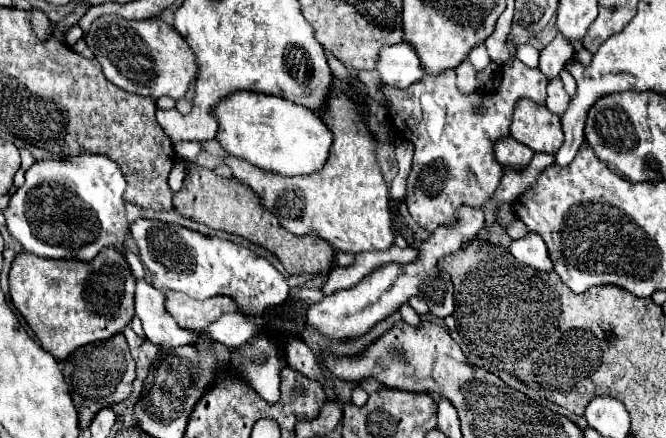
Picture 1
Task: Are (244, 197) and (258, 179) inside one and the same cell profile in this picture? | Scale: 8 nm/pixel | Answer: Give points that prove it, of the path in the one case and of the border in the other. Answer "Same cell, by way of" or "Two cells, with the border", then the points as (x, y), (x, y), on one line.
Two cells, with the border (234, 177), (238, 179), (238, 182), (247, 184), (256, 192), (262, 199), (264, 208), (269, 210), (278, 219), (283, 229), (296, 236), (315, 236)

